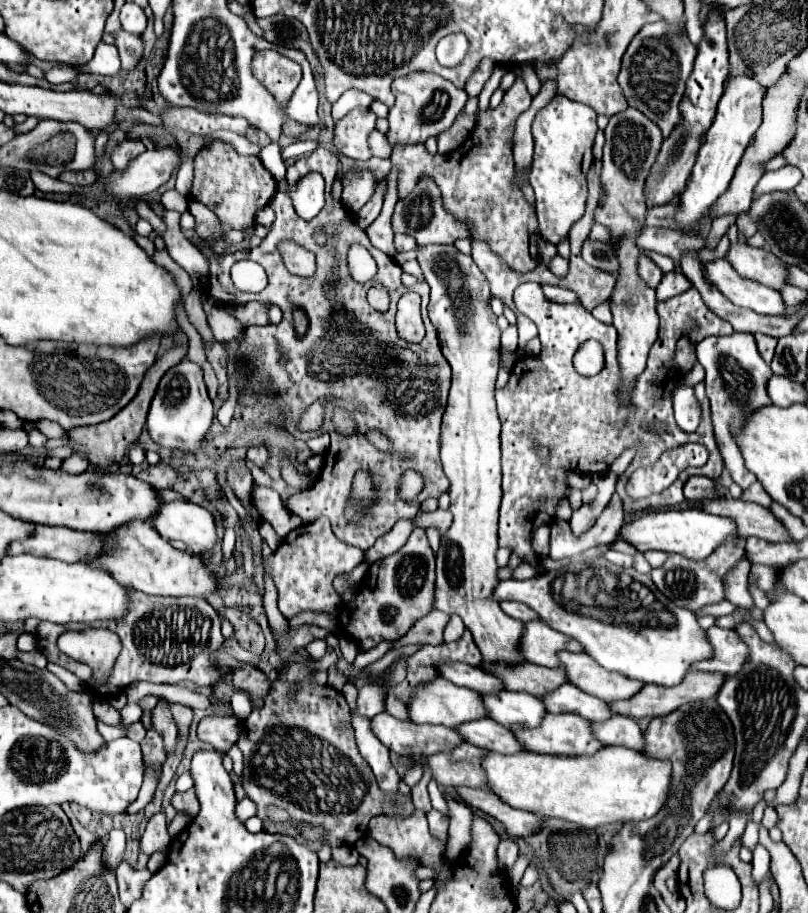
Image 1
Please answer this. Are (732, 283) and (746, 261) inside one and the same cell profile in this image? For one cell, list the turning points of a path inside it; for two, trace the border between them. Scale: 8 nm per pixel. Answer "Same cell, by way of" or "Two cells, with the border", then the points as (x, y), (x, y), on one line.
Two cells, with the border (725, 258), (741, 277), (758, 281), (771, 289), (779, 291)

